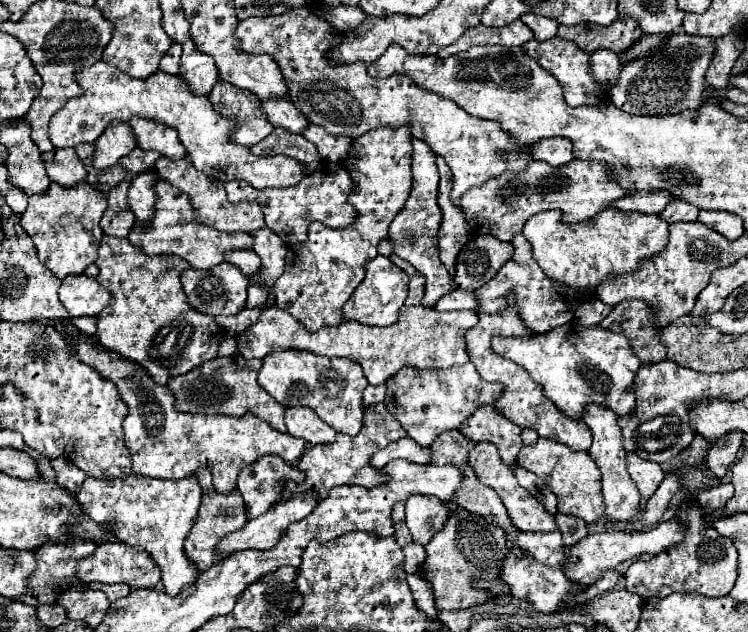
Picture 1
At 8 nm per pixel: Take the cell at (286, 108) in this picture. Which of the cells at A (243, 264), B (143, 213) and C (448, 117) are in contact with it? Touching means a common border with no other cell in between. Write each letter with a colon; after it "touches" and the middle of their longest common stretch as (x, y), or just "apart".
A: apart
B: apart
C: touches (299, 110)

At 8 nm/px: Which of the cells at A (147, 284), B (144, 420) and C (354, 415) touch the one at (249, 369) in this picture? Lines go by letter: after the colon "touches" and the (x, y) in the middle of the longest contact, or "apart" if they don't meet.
A: touches (191, 369)
B: touches (222, 414)
C: touches (265, 389)

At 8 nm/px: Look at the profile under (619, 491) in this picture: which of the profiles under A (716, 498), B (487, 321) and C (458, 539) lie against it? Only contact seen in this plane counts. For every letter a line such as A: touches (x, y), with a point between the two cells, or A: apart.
A: apart
B: touches (589, 431)
C: apart

